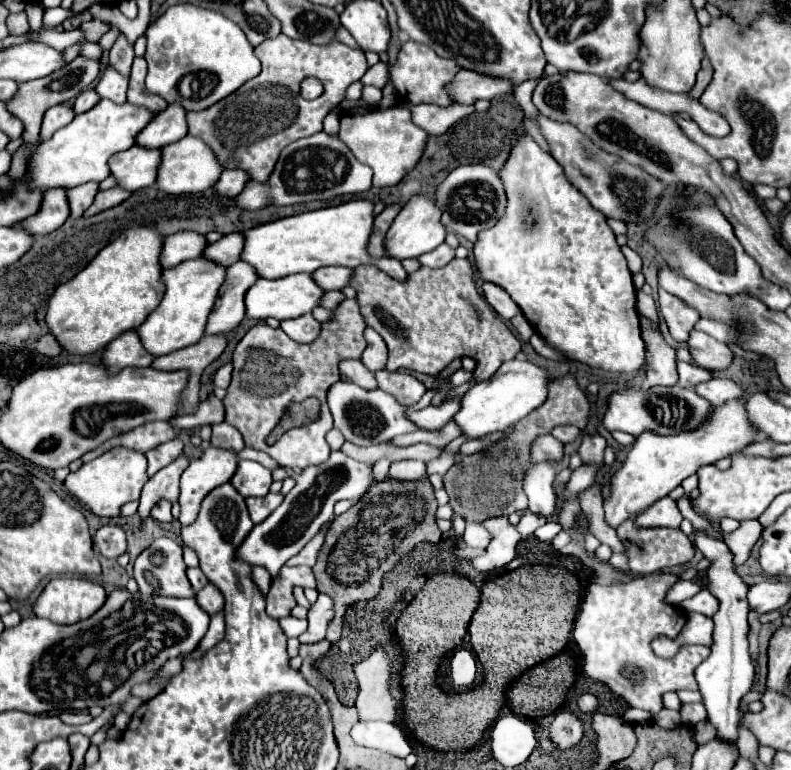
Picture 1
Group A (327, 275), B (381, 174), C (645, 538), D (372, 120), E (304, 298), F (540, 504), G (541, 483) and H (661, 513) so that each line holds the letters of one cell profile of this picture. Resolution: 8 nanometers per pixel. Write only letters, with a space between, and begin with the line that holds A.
A
B D
C
E
F G
H

